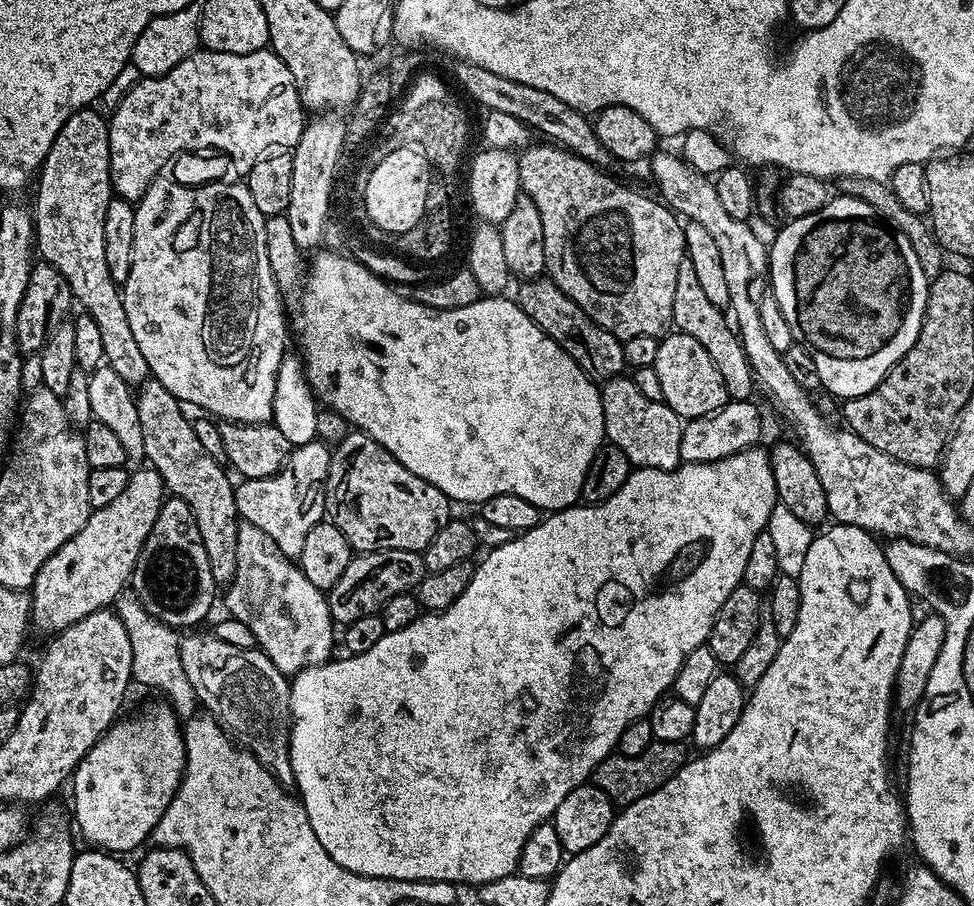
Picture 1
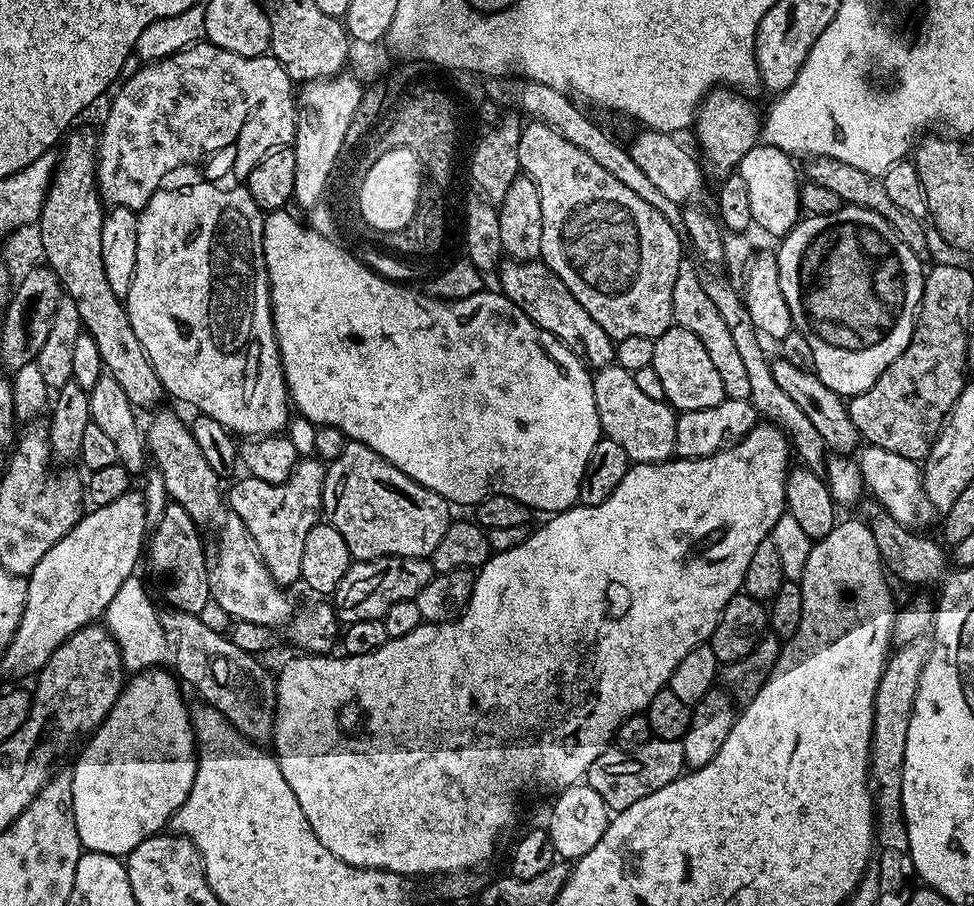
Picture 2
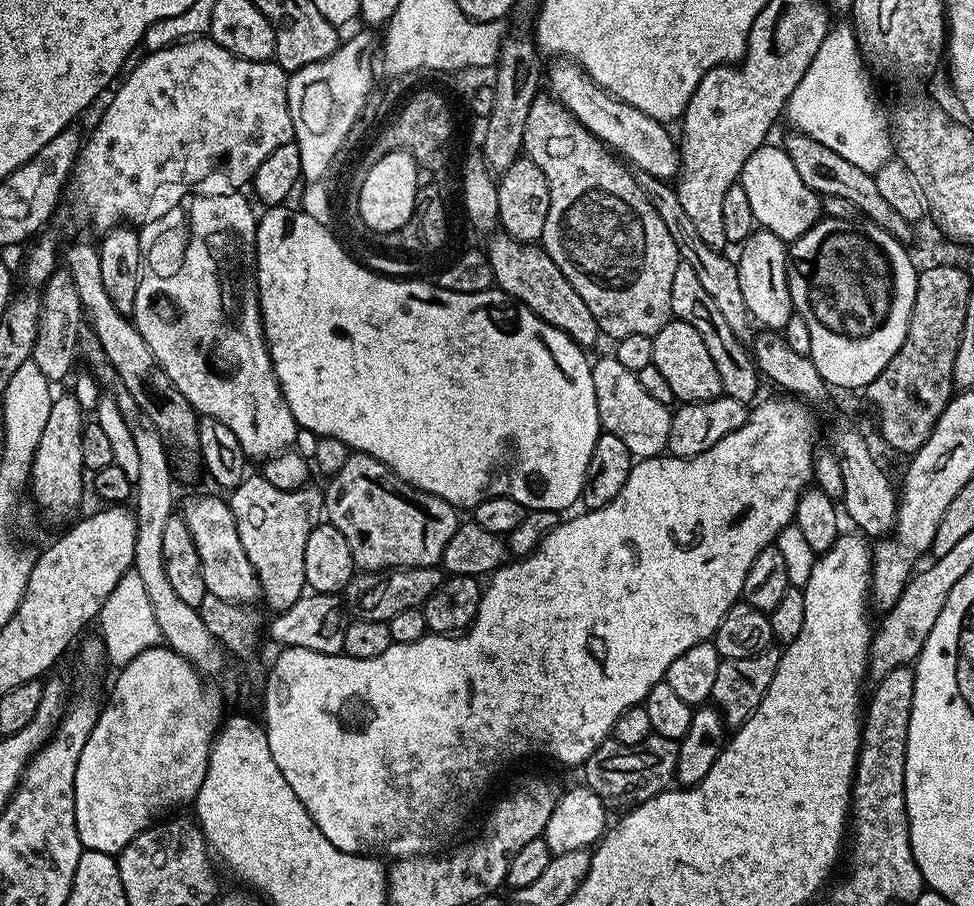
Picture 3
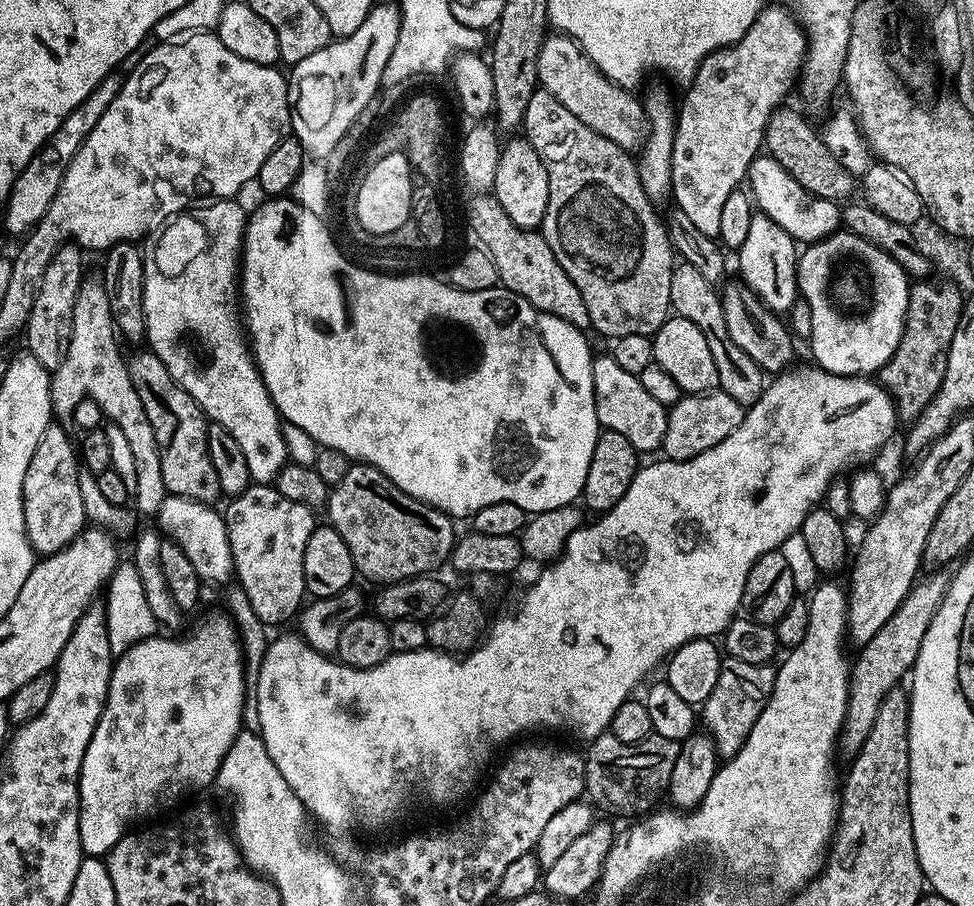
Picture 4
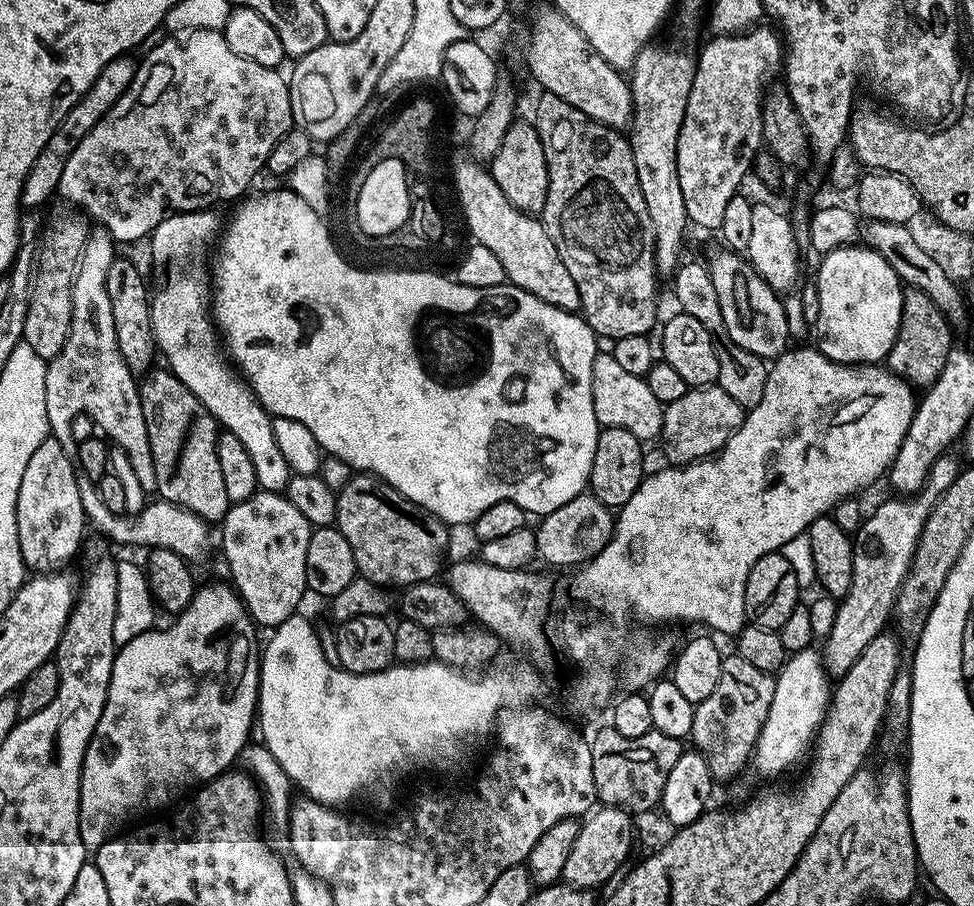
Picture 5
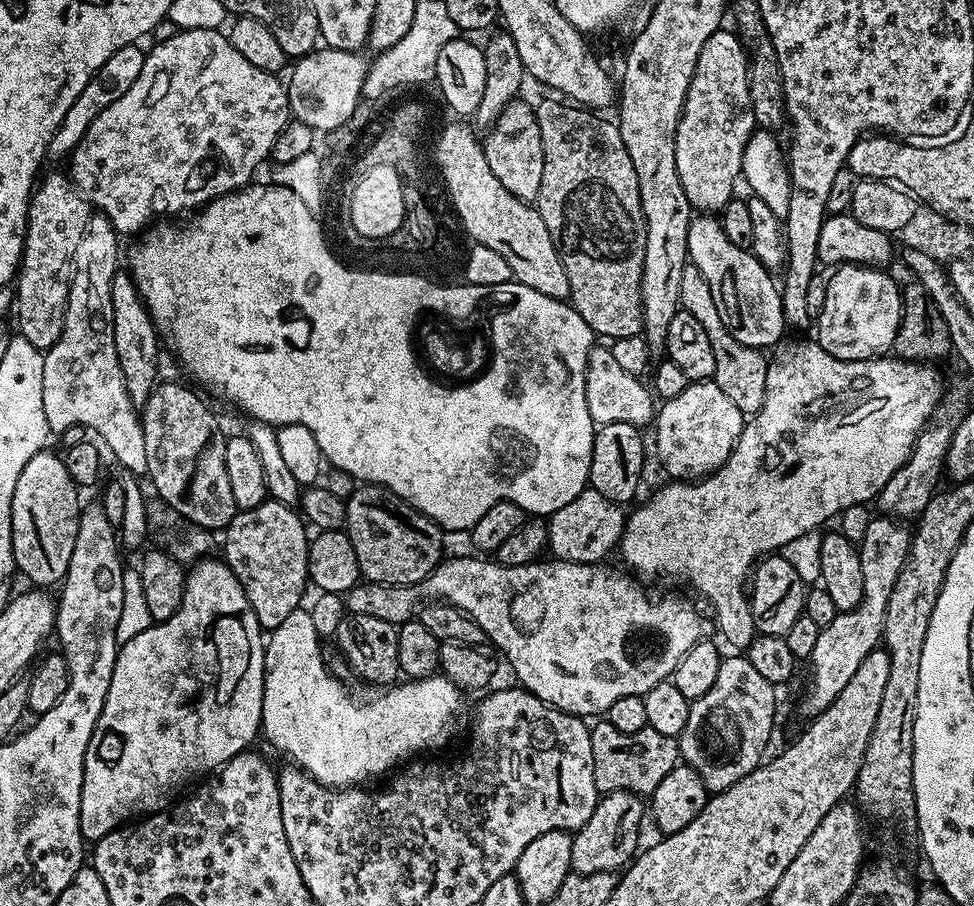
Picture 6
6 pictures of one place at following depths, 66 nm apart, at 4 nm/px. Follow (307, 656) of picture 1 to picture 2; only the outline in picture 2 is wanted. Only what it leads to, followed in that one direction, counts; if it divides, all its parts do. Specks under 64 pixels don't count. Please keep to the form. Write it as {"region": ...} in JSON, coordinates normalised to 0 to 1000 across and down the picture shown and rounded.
{"region":[[[238,566],[231,572],[226,589],[226,607],[215,621],[214,641],[218,662],[241,685],[261,687],[278,693],[295,690],[303,679],[304,668],[269,620],[248,574]]]}

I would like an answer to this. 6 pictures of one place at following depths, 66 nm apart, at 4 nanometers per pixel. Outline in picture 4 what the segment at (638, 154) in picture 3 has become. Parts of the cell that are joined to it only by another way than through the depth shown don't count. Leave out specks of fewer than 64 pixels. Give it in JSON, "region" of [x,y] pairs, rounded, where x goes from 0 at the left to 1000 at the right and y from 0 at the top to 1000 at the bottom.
{"region":[[[560,39],[559,50],[552,55],[550,86],[557,100],[569,104],[569,108],[573,108],[573,113],[577,113],[577,117],[581,117],[581,121],[585,121],[585,126],[589,126],[589,130],[593,130],[593,135],[602,135],[602,139],[606,139],[606,143],[614,143],[614,148],[618,148],[618,152],[626,152],[626,157],[639,161],[648,169],[660,163],[661,153],[665,150],[665,131],[661,125],[658,107],[652,100],[634,95],[626,86],[622,86],[622,82],[618,82],[618,77],[614,77],[612,70],[595,54],[594,49],[586,40]]]}

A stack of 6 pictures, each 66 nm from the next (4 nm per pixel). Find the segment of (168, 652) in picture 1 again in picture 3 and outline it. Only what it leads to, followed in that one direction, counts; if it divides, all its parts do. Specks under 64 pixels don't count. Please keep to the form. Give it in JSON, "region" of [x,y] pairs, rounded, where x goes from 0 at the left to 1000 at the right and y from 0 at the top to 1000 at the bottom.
{"region":[[[132,629],[129,634],[125,634],[125,638],[121,638],[121,647],[117,647],[116,653],[113,655],[113,660],[109,660],[109,664],[105,669],[101,681],[102,689],[101,701],[107,708],[107,722],[110,732],[112,734],[115,732],[116,738],[119,740],[129,736],[134,728],[142,726],[142,722],[159,715],[165,710],[162,687],[158,682],[158,672],[154,670],[154,659],[150,657],[146,638],[139,629]]]}

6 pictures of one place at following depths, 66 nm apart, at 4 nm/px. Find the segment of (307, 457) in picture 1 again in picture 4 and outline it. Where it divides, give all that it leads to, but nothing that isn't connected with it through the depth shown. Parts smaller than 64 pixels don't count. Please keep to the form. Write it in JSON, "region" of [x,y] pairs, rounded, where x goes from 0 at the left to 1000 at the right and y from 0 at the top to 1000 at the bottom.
{"region":[[[259,534],[246,547],[237,549],[233,555],[234,562],[229,562],[228,568],[234,579],[244,648],[253,653],[261,677],[272,691],[292,689],[309,674],[314,662],[310,616],[314,611],[314,598],[318,598],[318,589],[326,582],[325,566],[310,554],[298,554],[298,550],[290,550],[282,536],[274,534]]]}

